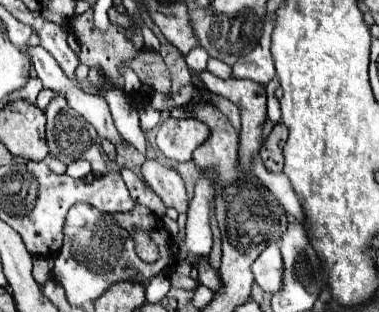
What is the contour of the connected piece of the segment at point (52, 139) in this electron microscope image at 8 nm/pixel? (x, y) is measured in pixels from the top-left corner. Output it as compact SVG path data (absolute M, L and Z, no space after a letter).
M56 93L54 99L48 103L46 107L46 141L50 147L50 155L54 157L66 157L66 166L78 158L86 158L91 164L92 172L105 175L108 172L103 153L100 153L98 145L96 145L96 135L94 129L90 127L90 123L86 123L86 119L82 119L82 115L78 115L76 111L70 109L66 95Z

